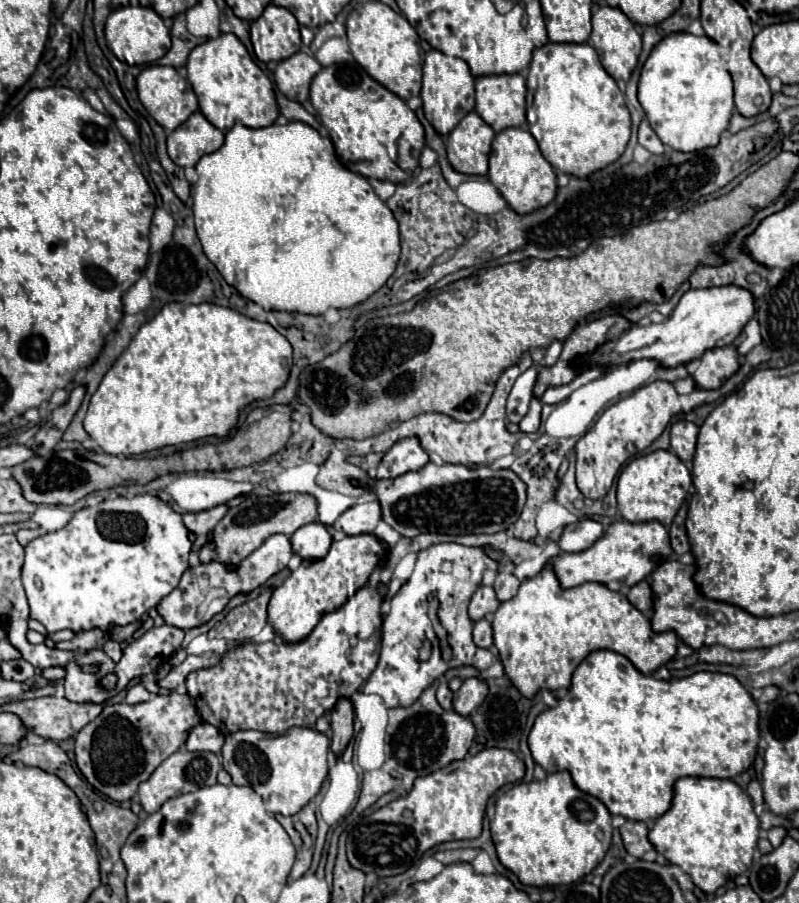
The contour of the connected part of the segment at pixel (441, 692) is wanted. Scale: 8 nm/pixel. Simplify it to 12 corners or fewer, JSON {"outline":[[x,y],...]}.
{"outline":[[447,681],[437,687],[437,701],[443,709],[451,709],[453,691]]}

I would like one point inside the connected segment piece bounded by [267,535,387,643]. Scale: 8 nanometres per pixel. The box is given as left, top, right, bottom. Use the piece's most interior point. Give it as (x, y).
(318, 586)

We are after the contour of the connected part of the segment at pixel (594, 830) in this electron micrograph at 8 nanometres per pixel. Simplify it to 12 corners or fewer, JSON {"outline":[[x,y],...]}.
{"outline":[[567,771],[495,803],[499,861],[567,885],[611,845],[611,813]]}

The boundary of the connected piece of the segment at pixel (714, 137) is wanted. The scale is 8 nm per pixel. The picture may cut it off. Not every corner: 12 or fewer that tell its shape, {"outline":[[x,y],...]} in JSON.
{"outline":[[671,33],[637,99],[657,137],[719,143],[733,81],[713,39]]}

